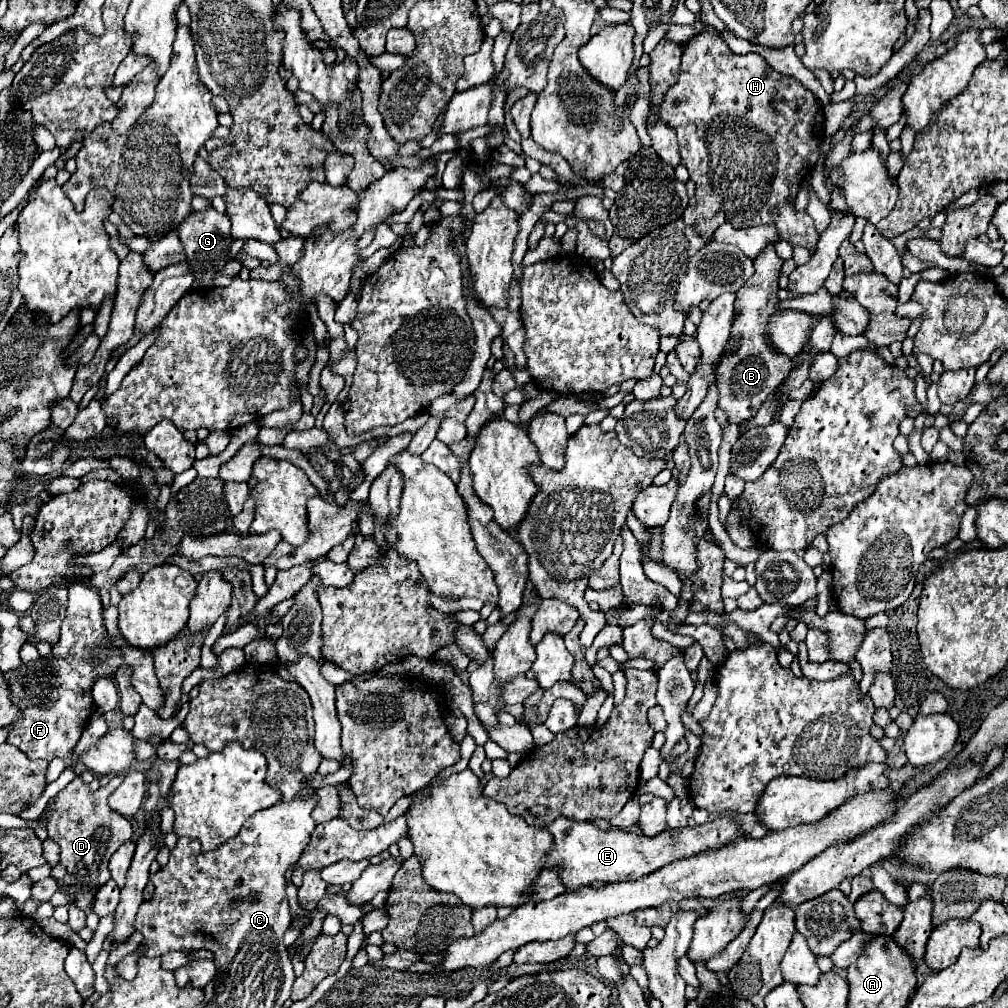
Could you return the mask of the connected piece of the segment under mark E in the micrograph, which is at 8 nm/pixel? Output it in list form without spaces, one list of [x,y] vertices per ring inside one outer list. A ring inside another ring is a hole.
[[[557,817],[547,827],[553,835],[553,847],[547,853],[545,869],[559,869],[559,879],[567,889],[581,889],[583,885],[593,883],[615,883],[615,881],[633,881],[655,869],[669,865],[671,861],[679,861],[683,857],[693,857],[703,849],[711,849],[711,845],[723,845],[723,841],[733,841],[741,837],[733,817],[715,817],[713,821],[697,827],[687,827],[677,833],[663,831],[655,837],[643,837],[625,829],[609,829],[603,831],[593,823],[577,823],[569,817]]]

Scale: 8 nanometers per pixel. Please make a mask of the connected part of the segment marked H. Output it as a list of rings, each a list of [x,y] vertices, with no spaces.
[[[705,25],[705,33],[697,35],[683,47],[679,81],[667,91],[659,115],[675,129],[681,165],[687,167],[689,177],[697,185],[695,195],[683,211],[685,225],[693,227],[707,243],[723,223],[735,225],[735,229],[775,225],[779,235],[791,245],[815,247],[819,233],[807,221],[807,215],[797,215],[795,211],[799,185],[811,175],[819,157],[819,145],[825,139],[823,109],[815,95],[797,79],[773,71],[761,55],[731,53],[727,43],[719,39],[709,25]]]

